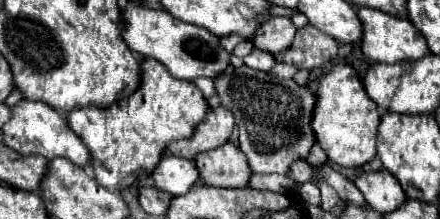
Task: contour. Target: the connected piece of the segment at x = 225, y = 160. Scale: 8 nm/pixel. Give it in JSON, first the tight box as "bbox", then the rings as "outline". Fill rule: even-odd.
{"bbox":[193,142,251,188],"outline":[[[231,142],[219,146],[217,150],[197,154],[197,160],[193,162],[199,166],[201,182],[209,186],[245,188],[251,174],[245,154]]]}

